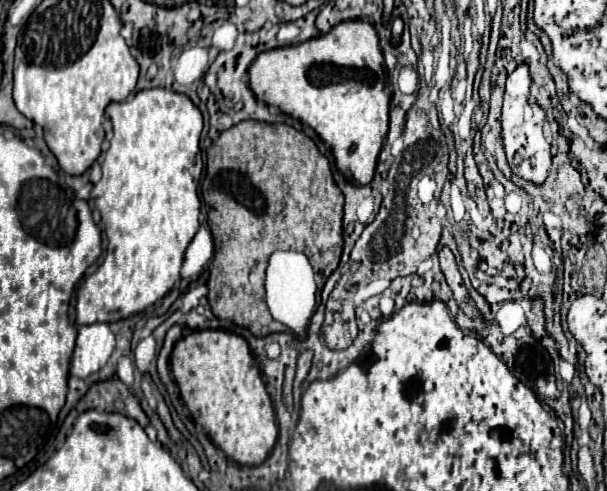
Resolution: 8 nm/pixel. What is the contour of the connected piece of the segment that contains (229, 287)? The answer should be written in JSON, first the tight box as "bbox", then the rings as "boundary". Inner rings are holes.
{"bbox":[201,121,343,337],"boundary":[[[241,121],[223,131],[207,149],[207,169],[201,189],[205,203],[211,205],[207,223],[215,243],[213,269],[207,281],[207,299],[213,315],[249,329],[255,337],[289,331],[289,327],[271,317],[265,305],[265,269],[271,253],[277,249],[293,249],[305,255],[309,251],[309,261],[315,269],[319,289],[337,269],[343,249],[343,193],[333,181],[327,157],[319,153],[317,145],[305,133],[293,129],[291,125]]]}

